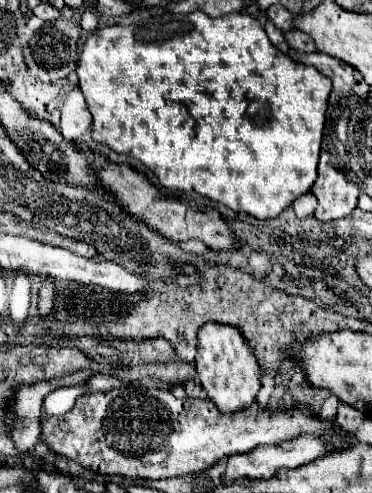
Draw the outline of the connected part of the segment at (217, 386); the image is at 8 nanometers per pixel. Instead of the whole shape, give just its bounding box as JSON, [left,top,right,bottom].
[197,324,261,412]

